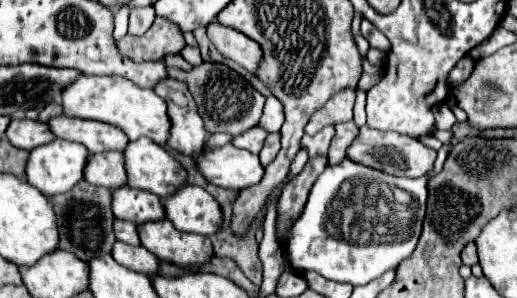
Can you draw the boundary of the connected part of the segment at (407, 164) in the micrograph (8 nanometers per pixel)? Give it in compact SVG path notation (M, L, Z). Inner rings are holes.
M362 126L356 140L348 146L346 156L352 162L376 168L380 172L388 172L392 176L416 178L416 176L422 176L424 172L432 170L432 164L436 160L436 150L426 148L417 139L398 134L398 132L384 132L384 130L376 130L370 126Z

